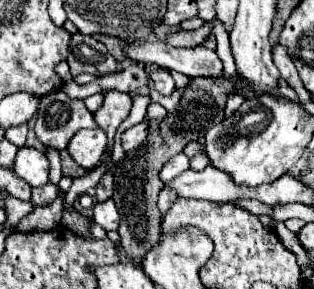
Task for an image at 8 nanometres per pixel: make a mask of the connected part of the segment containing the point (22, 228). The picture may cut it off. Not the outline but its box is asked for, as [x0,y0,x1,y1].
[17,196,61,232]

